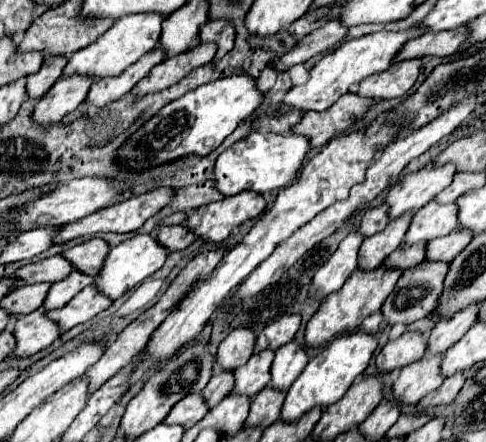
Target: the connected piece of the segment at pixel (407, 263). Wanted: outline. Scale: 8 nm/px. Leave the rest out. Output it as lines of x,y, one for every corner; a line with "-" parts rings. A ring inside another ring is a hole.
401,243
385,261
385,267
399,267
399,269
409,269
425,261
425,245
405,245

